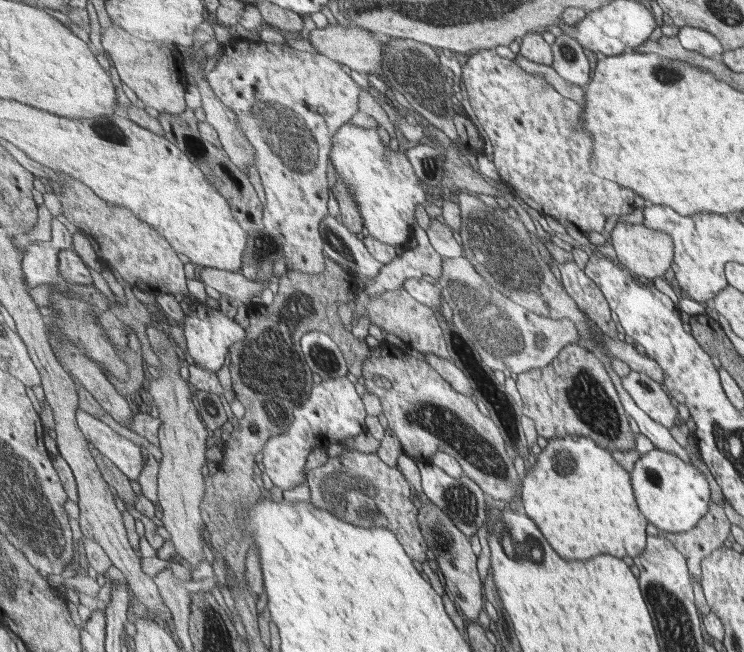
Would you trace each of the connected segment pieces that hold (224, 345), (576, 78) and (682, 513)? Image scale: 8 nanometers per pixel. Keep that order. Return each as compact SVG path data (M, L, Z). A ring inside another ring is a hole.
M198 300L191 304L190 312L186 315L184 329L189 347L189 359L193 361L193 364L213 370L217 374L218 370L226 366L232 345L242 342L247 335L247 330L236 318L230 318L221 309L206 306Z
M566 34L558 36L553 46L553 67L566 80L585 88L592 81L592 64L584 52L584 46L576 38Z
M658 448L649 451L637 462L632 478L640 508L660 532L690 531L711 508L710 484L704 474L674 453Z

